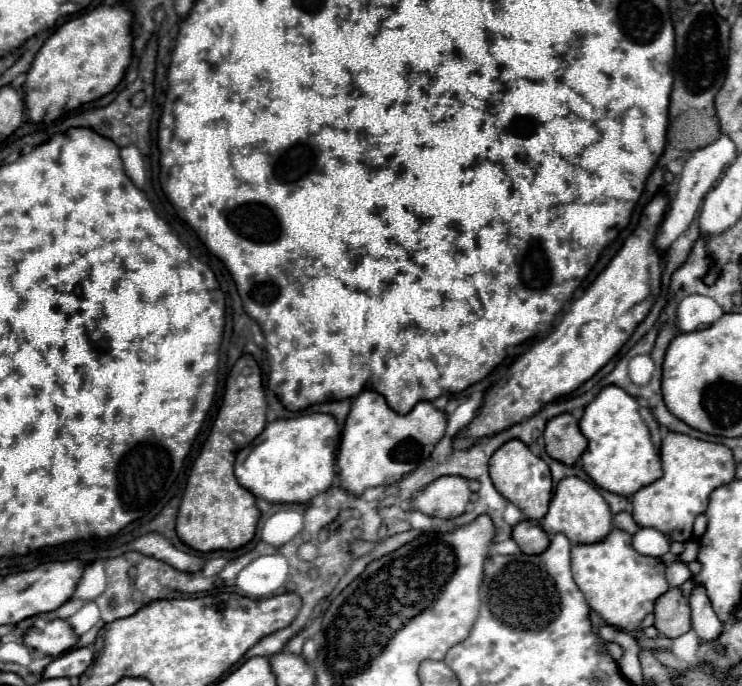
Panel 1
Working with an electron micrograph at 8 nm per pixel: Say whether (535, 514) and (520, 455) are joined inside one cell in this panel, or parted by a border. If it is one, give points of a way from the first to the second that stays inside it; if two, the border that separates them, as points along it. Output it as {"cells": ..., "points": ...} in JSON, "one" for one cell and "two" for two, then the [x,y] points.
{"cells":"one","points":[[528,504],[509,489]]}

